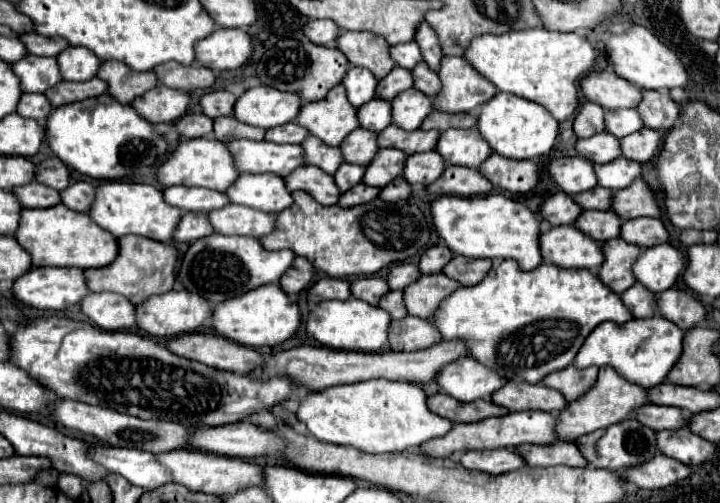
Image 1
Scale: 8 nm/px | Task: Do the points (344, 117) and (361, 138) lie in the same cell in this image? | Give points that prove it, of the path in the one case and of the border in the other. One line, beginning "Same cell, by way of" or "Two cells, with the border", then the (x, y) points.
Two cells, with the border (341, 146), (341, 144), (343, 144), (345, 140), (350, 136), (350, 133), (353, 133), (356, 129), (359, 129), (361, 126)

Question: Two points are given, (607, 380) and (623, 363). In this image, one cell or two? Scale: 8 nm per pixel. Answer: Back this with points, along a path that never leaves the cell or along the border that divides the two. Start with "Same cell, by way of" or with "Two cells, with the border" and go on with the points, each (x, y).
Two cells, with the border (599, 368), (602, 368), (604, 365), (611, 365), (628, 381), (647, 388)

